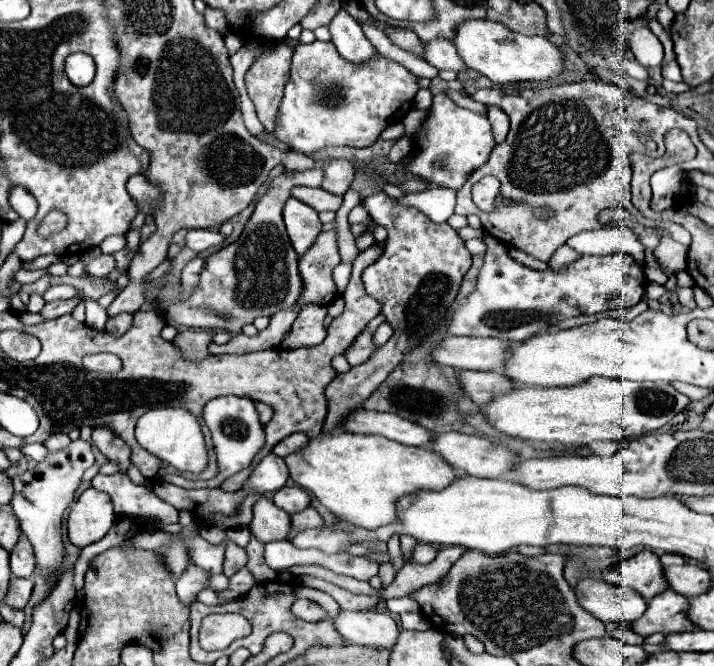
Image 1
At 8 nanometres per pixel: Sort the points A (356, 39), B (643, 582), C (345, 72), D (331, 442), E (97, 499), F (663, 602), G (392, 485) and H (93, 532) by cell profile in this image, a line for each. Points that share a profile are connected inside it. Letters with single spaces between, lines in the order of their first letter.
A
B
C
D G
E H
F

